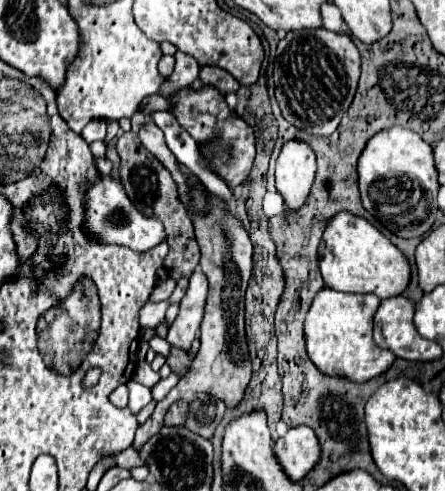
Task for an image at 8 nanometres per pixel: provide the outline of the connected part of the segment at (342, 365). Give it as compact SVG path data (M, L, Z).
M324 288L316 294L312 308L306 316L306 348L310 360L322 374L342 376L352 382L368 382L384 374L396 356L390 350L382 350L374 344L374 314L380 306L380 298L374 294L346 294Z

